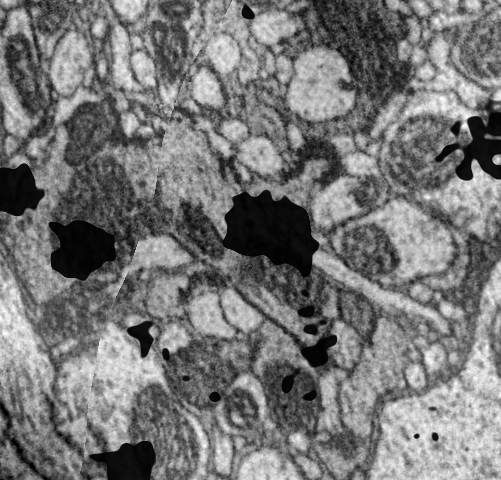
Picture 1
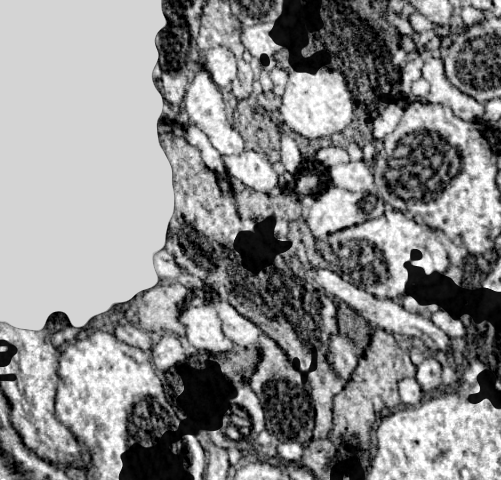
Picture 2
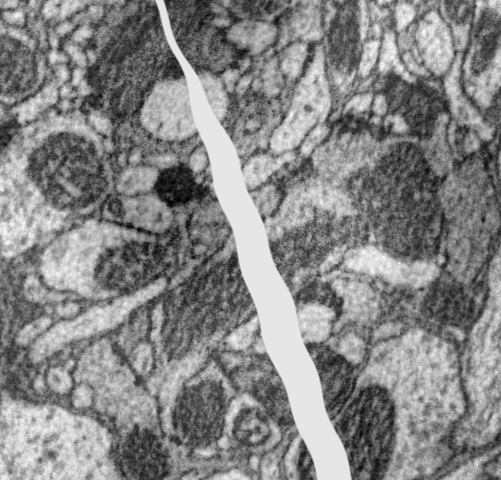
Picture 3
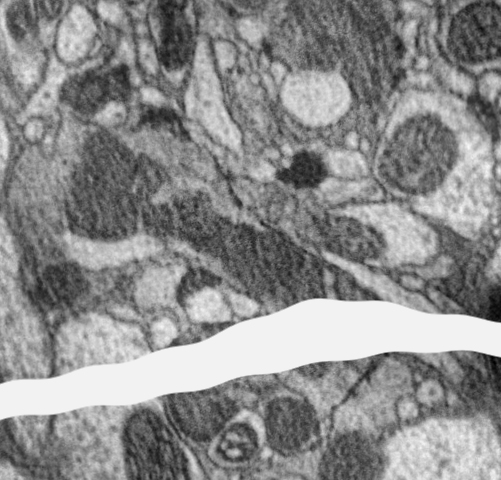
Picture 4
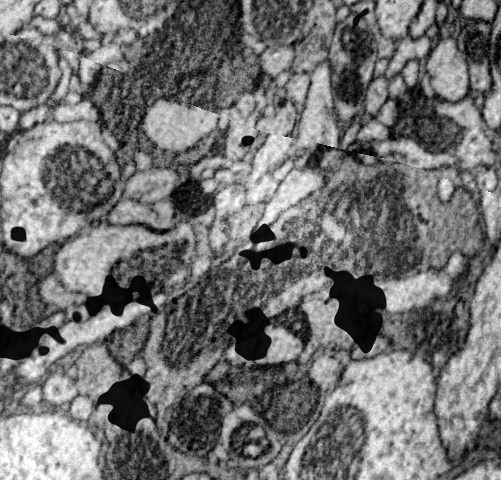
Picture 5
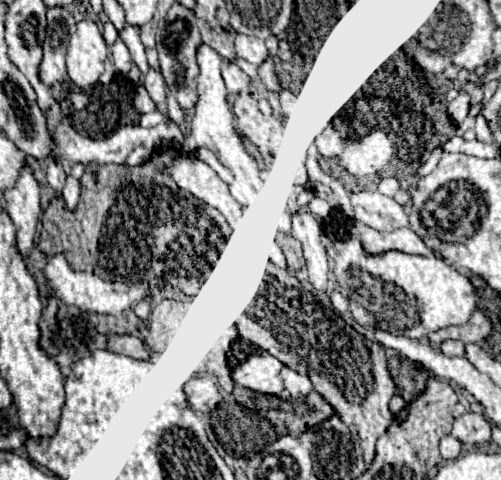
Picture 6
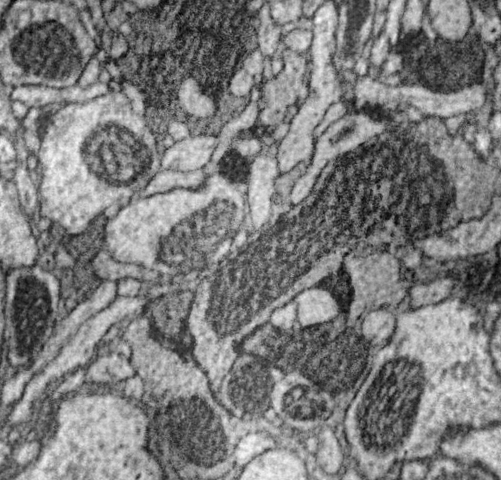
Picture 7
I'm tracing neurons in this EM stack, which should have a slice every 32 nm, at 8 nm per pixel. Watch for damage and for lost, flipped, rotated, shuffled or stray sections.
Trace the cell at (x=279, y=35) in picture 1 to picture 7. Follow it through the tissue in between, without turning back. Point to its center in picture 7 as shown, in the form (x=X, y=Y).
(x=285, y=12)

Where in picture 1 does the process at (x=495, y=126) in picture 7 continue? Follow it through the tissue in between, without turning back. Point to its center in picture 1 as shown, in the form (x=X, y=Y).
(x=36, y=150)

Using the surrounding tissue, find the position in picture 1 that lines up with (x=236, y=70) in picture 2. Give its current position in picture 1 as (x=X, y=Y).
(x=241, y=57)

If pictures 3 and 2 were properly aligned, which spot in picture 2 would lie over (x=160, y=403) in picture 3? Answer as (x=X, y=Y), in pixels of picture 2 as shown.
(x=329, y=400)

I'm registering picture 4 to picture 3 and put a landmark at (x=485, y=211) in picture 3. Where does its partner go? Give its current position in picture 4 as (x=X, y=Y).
(x=21, y=189)

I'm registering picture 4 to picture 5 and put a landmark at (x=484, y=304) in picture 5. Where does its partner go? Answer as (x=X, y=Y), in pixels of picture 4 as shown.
(x=4, y=257)

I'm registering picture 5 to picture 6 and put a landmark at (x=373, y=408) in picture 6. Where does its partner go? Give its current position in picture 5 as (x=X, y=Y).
(x=160, y=375)

